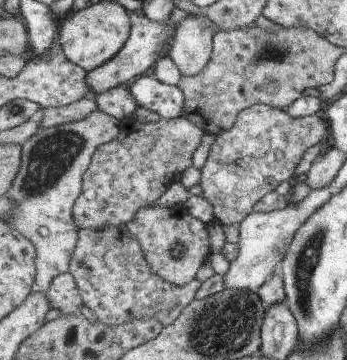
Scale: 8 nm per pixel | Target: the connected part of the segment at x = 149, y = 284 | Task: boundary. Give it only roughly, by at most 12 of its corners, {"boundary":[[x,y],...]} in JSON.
{"boundary":[[127,225],[79,228],[68,273],[111,327],[174,324],[202,281],[164,280]]}

